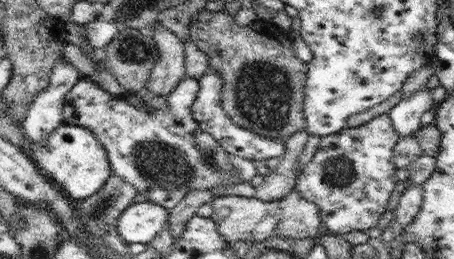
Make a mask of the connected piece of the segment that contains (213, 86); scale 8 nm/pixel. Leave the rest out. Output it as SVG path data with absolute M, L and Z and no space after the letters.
M209 67L199 80L199 91L194 104L190 107L191 115L200 129L212 135L214 140L229 154L239 155L252 162L268 159L268 157L282 157L285 153L285 141L259 137L233 123L234 121L223 111L220 102L222 91L223 82L219 73Z

